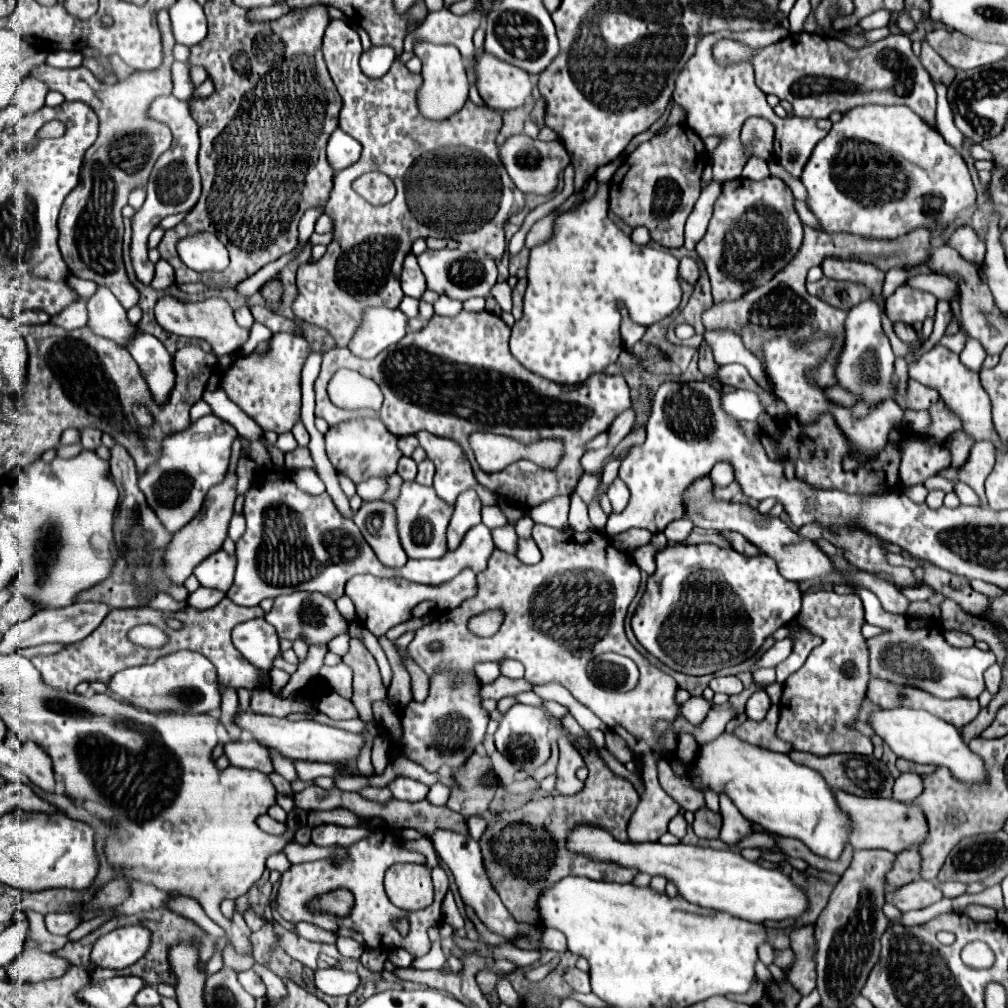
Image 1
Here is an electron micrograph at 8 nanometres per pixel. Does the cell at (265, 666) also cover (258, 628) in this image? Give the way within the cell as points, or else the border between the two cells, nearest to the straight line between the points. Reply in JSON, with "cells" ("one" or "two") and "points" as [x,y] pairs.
{"cells":"one","points":[[258,647]]}

